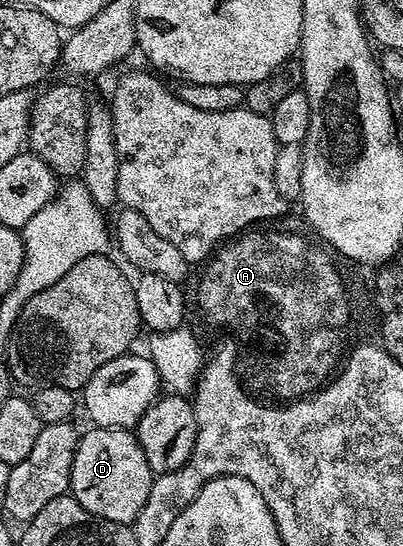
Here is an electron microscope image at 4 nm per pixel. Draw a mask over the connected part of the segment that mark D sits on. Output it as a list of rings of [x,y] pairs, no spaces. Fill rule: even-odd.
[[[93,426],[79,436],[72,472],[70,473],[70,494],[82,505],[82,509],[99,519],[115,523],[135,524],[146,497],[150,497],[154,474],[147,463],[146,453],[137,436],[122,427]]]

